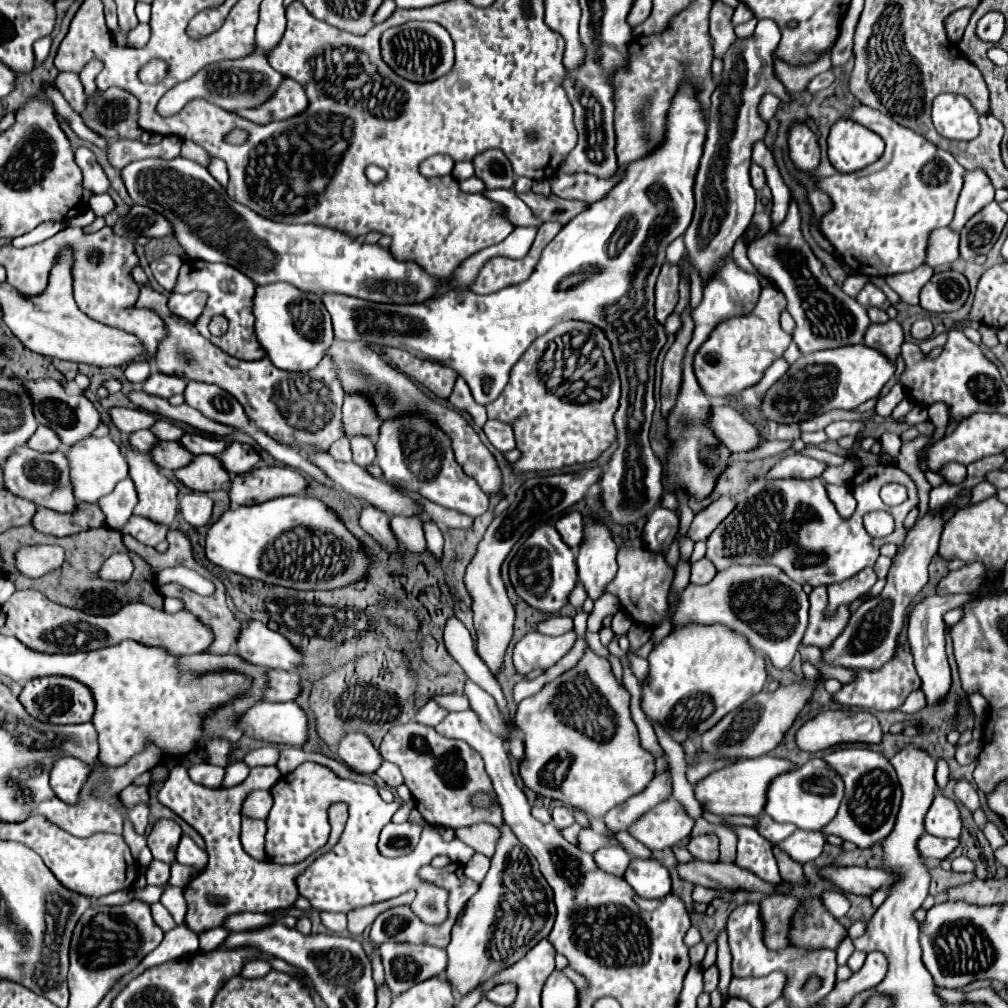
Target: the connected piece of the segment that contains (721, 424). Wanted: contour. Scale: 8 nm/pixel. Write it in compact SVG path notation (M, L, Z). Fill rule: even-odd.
M713 405L711 427L733 453L753 451L765 441L751 421L727 405Z

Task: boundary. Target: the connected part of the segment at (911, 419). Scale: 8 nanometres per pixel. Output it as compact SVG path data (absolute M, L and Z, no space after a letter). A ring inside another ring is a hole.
M915 405L907 415L909 425L917 425L917 423L925 423L925 421L927 421L927 407L923 407L923 405Z

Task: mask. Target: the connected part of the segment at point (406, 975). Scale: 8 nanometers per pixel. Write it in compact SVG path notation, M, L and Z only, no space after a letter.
M383 943L379 945L385 967L385 981L393 995L401 995L413 985L441 975L447 967L445 949L413 943Z

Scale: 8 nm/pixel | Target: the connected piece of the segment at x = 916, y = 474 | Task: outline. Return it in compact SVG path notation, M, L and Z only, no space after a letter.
M917 437L915 441L911 441L911 443L905 443L903 447L901 447L901 453L899 453L899 457L897 457L897 467L899 469L903 469L905 473L909 473L909 477L915 481L915 485L917 485L917 489L919 489L919 517L923 517L925 515L925 511L929 509L929 491L931 491L931 485L927 483L927 479L925 479L925 475L919 471L919 467L917 467L917 455L919 455L919 451L923 449L923 445L929 441L929 437Z

